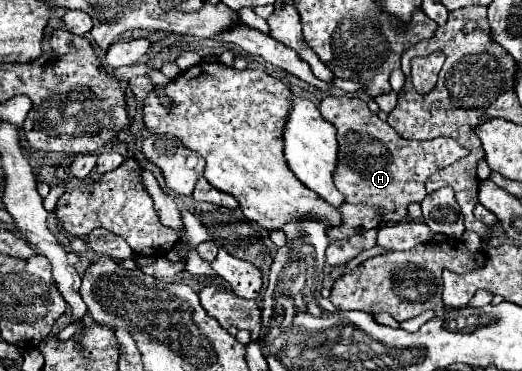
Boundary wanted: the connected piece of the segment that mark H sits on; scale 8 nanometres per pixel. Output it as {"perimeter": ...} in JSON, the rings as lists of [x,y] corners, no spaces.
{"perimeter":[[[325,97],[319,109],[321,115],[327,117],[325,121],[337,127],[337,189],[345,195],[347,203],[381,207],[385,213],[383,221],[403,221],[407,217],[407,205],[425,199],[425,181],[435,171],[467,155],[467,149],[451,137],[437,137],[431,141],[407,141],[399,137],[399,133],[395,133],[387,121],[381,121],[375,113],[371,113],[367,103],[359,97]]]}

